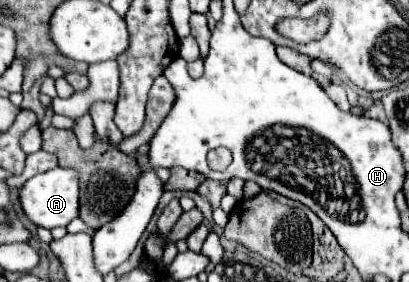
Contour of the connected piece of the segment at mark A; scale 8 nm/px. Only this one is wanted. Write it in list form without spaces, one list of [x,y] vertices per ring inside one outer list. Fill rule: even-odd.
[[[55,167],[51,171],[31,177],[21,187],[21,207],[25,215],[45,229],[67,227],[73,219],[79,217],[79,173],[71,167]]]

